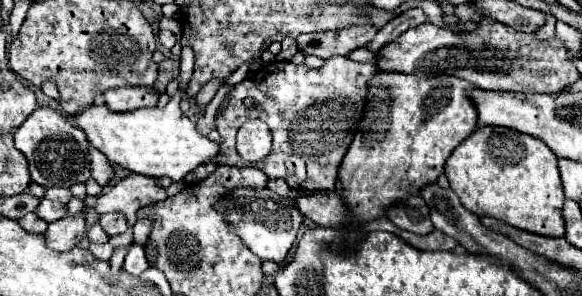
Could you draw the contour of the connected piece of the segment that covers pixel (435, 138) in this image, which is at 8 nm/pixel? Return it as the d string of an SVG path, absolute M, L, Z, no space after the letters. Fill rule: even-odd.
M378 70L368 80L364 114L338 172L344 186L342 198L356 222L380 218L386 206L436 182L452 150L478 126L478 110L468 96L472 90L470 82L448 74L420 76Z

